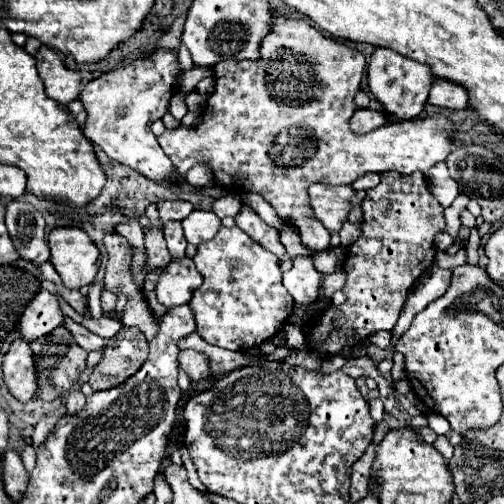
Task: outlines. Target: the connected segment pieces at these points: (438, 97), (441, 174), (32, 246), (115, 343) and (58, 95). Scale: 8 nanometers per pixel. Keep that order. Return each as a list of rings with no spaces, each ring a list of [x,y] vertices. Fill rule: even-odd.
[[[433,80],[427,102],[431,106],[449,108],[449,110],[463,110],[467,108],[467,92],[459,84],[451,84],[449,80]]]
[[[439,162],[425,172],[431,194],[439,200],[443,208],[451,206],[451,202],[459,196],[459,186],[447,172],[447,164]]]
[[[7,202],[5,224],[15,250],[25,262],[35,266],[49,260],[49,246],[45,242],[45,220],[27,202]]]
[[[123,326],[117,336],[107,340],[103,358],[89,376],[91,388],[97,392],[123,384],[143,366],[147,354],[149,354],[149,344],[145,336],[137,328]]]
[[[41,46],[35,60],[37,60],[37,70],[45,84],[49,98],[53,98],[65,106],[79,98],[81,76],[77,72],[65,68],[61,58],[55,54],[55,50]]]

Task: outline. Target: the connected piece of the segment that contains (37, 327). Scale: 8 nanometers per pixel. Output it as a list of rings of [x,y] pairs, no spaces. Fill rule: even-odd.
[[[39,290],[35,300],[27,304],[19,320],[19,330],[21,330],[21,336],[31,342],[35,338],[41,338],[53,332],[57,326],[63,324],[63,320],[65,320],[65,314],[61,312],[59,298],[49,290]]]

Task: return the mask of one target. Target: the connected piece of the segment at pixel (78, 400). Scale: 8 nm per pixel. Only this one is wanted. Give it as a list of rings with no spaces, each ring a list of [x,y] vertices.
[[[73,388],[67,398],[67,412],[79,412],[85,406],[85,396],[79,388]]]

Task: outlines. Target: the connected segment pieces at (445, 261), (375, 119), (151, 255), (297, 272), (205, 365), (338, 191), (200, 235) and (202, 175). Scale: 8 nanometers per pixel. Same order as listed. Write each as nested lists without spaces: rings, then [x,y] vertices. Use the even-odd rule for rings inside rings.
[[[459,250],[454,256],[443,257],[435,255],[435,264],[441,268],[455,268],[455,266],[461,266],[465,262],[465,250]]]
[[[365,108],[365,110],[355,110],[355,114],[351,116],[349,120],[349,126],[351,126],[351,132],[355,134],[367,134],[375,128],[381,128],[387,124],[387,116],[379,110],[371,110],[371,108]]]
[[[149,224],[149,228],[145,230],[144,248],[145,254],[147,254],[147,260],[145,260],[147,272],[153,272],[157,268],[165,268],[171,262],[171,254],[167,250],[161,226]]]
[[[293,258],[293,268],[283,274],[283,286],[297,304],[309,304],[317,298],[323,276],[315,270],[311,258]]]
[[[181,350],[179,352],[179,366],[189,374],[191,380],[201,380],[211,374],[209,360],[201,352],[195,350]]]
[[[313,184],[307,192],[313,216],[329,232],[339,232],[351,210],[351,196],[355,194],[355,190],[351,186]]]
[[[193,210],[181,224],[185,230],[187,242],[193,246],[199,246],[201,242],[211,240],[221,228],[221,220],[213,212],[205,212],[205,210]]]
[[[195,164],[189,172],[187,172],[187,182],[191,186],[205,186],[209,184],[213,178],[213,172],[207,168],[207,164]]]

